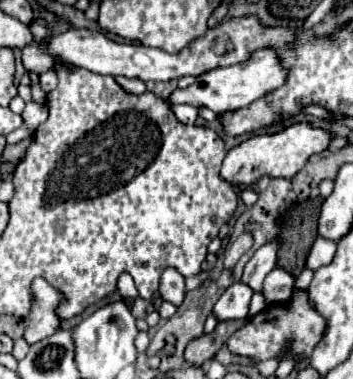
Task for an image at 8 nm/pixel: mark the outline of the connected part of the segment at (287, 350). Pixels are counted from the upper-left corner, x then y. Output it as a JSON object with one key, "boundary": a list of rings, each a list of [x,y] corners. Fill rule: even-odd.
{"boundary":[[[293,289],[289,301],[265,307],[261,313],[251,317],[245,327],[235,331],[229,337],[227,347],[233,355],[249,357],[255,363],[265,359],[285,359],[285,357],[295,357],[297,363],[301,363],[313,353],[313,349],[317,347],[317,343],[323,339],[325,333],[327,333],[327,323],[323,315],[311,305],[309,289]]]}

